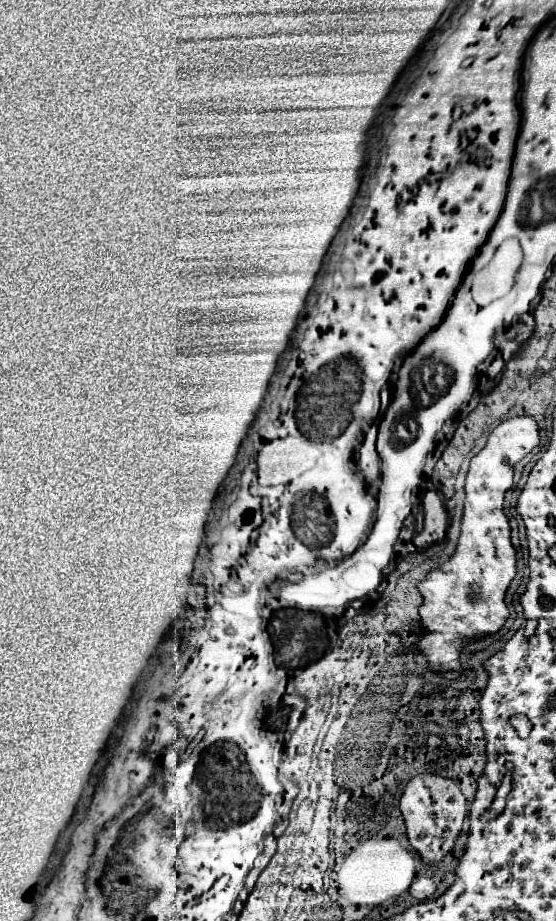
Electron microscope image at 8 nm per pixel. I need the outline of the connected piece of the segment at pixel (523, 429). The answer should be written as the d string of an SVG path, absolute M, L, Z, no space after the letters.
M531 416L505 420L489 434L485 448L473 456L467 472L467 496L457 552L447 564L431 570L429 576L419 582L419 590L425 598L419 614L427 636L423 636L417 646L431 662L431 668L443 672L447 678L461 674L461 646L475 636L495 634L509 616L503 598L515 576L515 548L509 538L511 528L503 512L503 496L513 486L513 466L537 444L537 422Z

